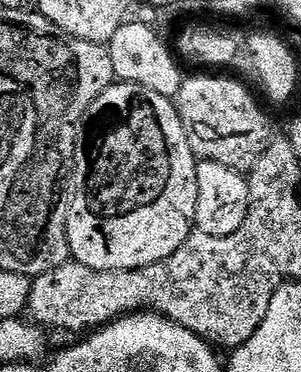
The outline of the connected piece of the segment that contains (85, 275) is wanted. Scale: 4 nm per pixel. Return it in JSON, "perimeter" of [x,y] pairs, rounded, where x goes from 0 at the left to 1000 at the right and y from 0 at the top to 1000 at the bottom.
{"perimeter":[[[249,704],[209,710],[110,750],[90,847],[150,887],[203,882],[213,892],[266,892],[252,898],[329,887],[375,860],[429,847],[432,823],[465,812],[452,790],[419,785],[419,747],[432,742],[399,747],[379,726],[299,726],[299,715]]]}

